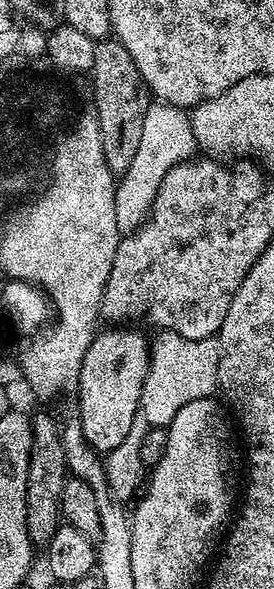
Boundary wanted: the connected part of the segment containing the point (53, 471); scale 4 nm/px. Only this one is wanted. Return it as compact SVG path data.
M35 413L32 418L32 427L34 435L28 464L28 492L26 493L28 536L34 542L35 547L44 548L52 540L52 536L60 524L60 499L68 471L64 460L59 419L54 419L50 414L37 415Z

